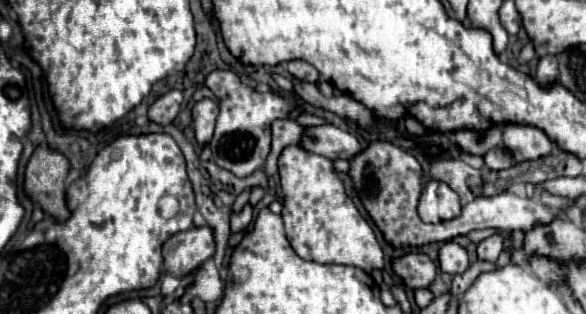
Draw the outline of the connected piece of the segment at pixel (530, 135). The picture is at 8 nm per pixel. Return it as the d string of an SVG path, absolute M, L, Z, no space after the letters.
M503 126L503 144L517 162L535 160L553 150L553 142L535 126Z

